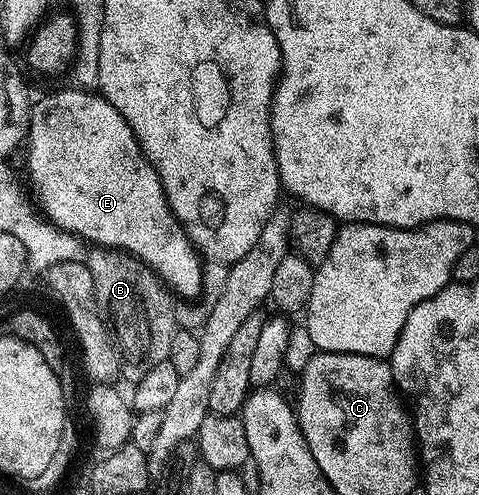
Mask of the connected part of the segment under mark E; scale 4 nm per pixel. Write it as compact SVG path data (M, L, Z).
M83 87L71 88L48 93L32 106L26 150L28 171L36 184L39 208L54 224L66 232L75 233L85 242L127 251L139 257L177 294L198 291L202 285L202 258L184 234L180 221L172 214L162 183L140 150L134 131L130 131L126 119L122 119L122 115L118 115L118 111L114 111L112 104L99 92Z

